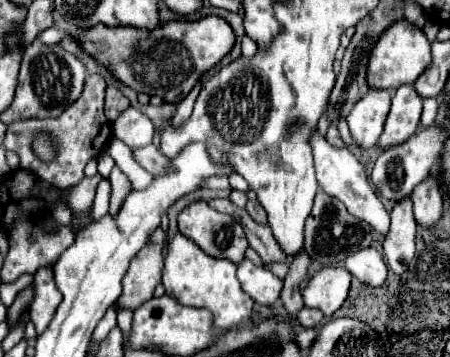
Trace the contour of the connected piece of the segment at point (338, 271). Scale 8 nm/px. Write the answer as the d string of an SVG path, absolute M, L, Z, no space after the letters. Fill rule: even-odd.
M325 266L313 274L309 284L305 286L303 300L307 308L321 310L327 318L333 316L335 310L345 302L349 294L351 274L343 266Z

